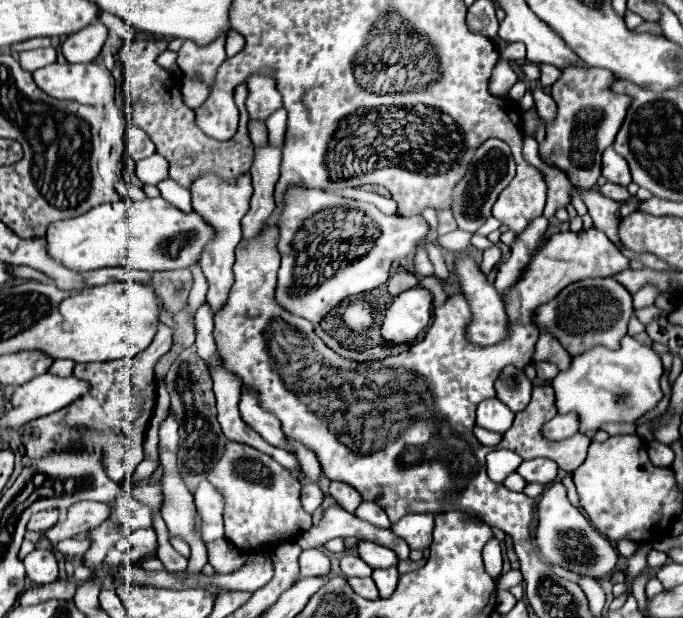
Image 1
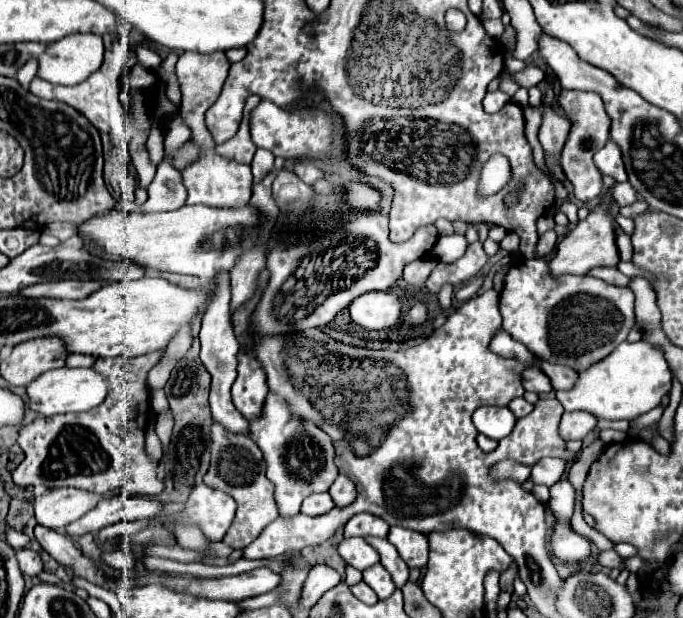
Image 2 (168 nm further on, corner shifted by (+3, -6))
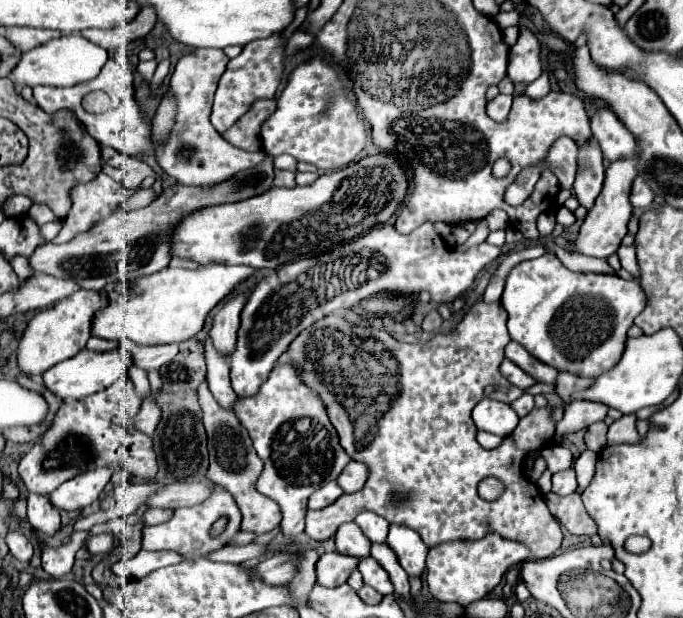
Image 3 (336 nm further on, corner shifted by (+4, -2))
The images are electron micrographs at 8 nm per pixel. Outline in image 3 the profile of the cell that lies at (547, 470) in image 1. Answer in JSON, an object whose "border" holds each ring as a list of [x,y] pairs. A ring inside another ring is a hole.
{"border":[[[559,444],[543,448],[543,450],[541,450],[541,456],[543,456],[545,462],[547,462],[547,470],[553,472],[553,474],[571,468],[571,464],[573,464],[573,454],[571,454],[571,450],[565,448],[565,446],[559,446]]]}

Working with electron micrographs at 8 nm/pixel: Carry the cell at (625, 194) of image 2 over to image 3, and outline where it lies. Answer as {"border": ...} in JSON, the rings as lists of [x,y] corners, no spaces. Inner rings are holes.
{"border":[[[637,176],[635,180],[633,180],[633,186],[631,186],[631,196],[629,196],[629,200],[631,200],[631,204],[635,206],[635,208],[647,208],[651,202],[653,202],[653,192],[651,192],[651,188],[643,182],[643,178],[641,176]]]}

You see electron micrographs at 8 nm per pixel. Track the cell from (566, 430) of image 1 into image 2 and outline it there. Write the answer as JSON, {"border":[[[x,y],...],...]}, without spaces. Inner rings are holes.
{"border":[[[564,412],[560,422],[560,434],[564,440],[582,440],[596,428],[596,418],[588,412]]]}

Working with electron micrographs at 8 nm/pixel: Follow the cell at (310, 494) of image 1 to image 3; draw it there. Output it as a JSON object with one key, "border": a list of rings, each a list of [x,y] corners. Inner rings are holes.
{"border":[[[329,482],[329,484],[325,484],[323,488],[319,488],[317,492],[313,492],[311,494],[311,498],[309,498],[309,510],[319,510],[319,508],[325,508],[325,506],[329,506],[329,504],[333,504],[339,496],[341,496],[343,492],[341,492],[341,488],[337,486],[337,482]]]}

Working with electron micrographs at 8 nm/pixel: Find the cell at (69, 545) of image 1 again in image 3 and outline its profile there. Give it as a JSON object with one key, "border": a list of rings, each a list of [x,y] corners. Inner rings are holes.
{"border":[[[149,508],[145,514],[143,514],[143,526],[155,526],[155,524],[161,524],[165,520],[171,518],[171,510],[161,510],[161,508]]]}

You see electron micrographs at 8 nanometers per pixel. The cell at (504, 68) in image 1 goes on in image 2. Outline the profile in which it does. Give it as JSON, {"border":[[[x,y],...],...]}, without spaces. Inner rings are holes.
{"border":[[[502,90],[488,92],[488,94],[486,94],[486,98],[484,98],[484,110],[486,110],[488,114],[494,114],[494,112],[502,110],[502,106],[504,106],[504,104],[508,104],[508,102],[510,102],[510,96],[508,96],[508,94],[504,94]]]}

